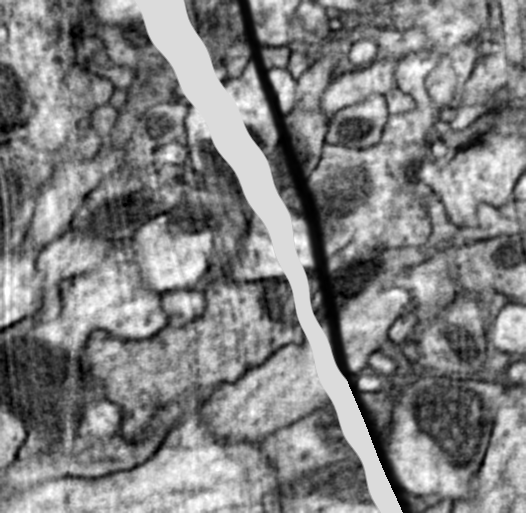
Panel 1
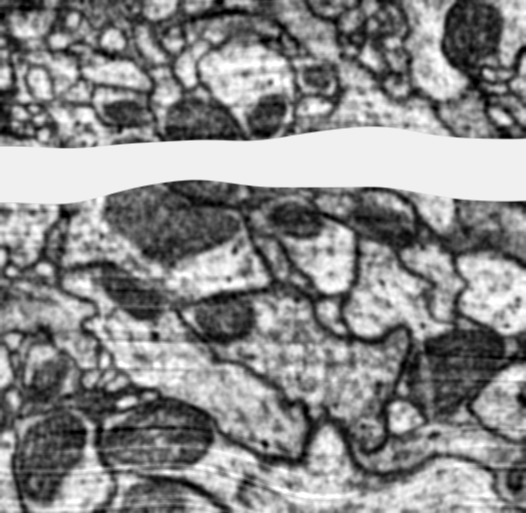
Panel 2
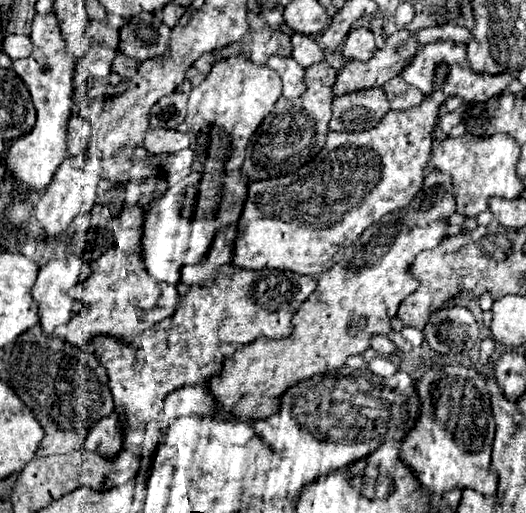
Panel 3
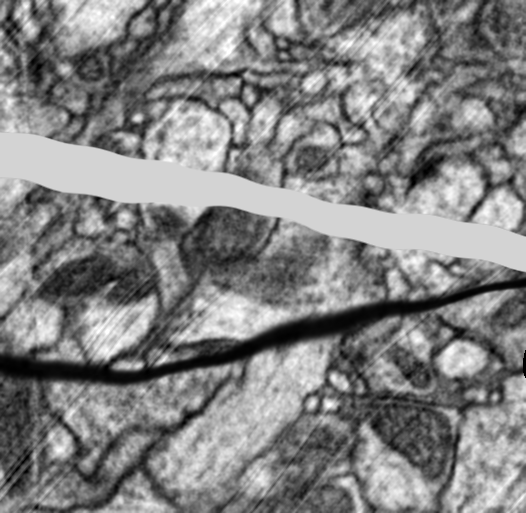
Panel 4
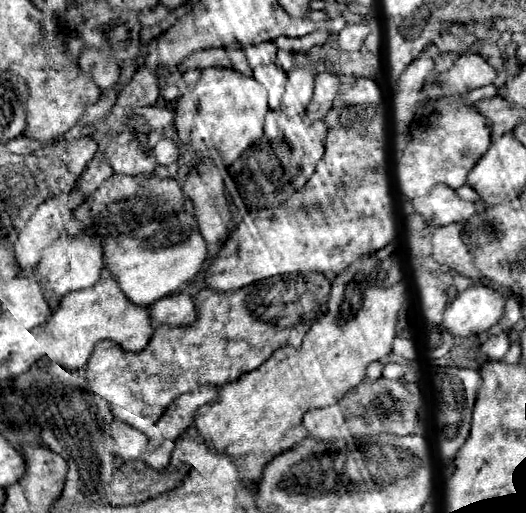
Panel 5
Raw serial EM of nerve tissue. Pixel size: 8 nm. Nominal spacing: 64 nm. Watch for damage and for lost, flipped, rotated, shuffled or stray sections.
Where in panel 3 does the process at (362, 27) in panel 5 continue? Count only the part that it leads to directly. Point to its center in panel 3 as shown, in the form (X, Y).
(361, 46)

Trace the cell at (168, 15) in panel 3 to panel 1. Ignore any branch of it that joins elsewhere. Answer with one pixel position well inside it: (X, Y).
(208, 4)

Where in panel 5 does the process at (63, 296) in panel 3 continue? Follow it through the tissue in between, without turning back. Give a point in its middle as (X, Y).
(72, 264)

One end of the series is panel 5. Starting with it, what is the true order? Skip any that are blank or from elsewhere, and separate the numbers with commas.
5, 4, 1, 2, 3

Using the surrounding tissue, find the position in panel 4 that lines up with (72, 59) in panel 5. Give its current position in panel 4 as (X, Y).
(44, 87)

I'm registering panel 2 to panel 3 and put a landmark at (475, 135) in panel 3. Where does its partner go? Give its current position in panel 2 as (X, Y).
(8, 137)

